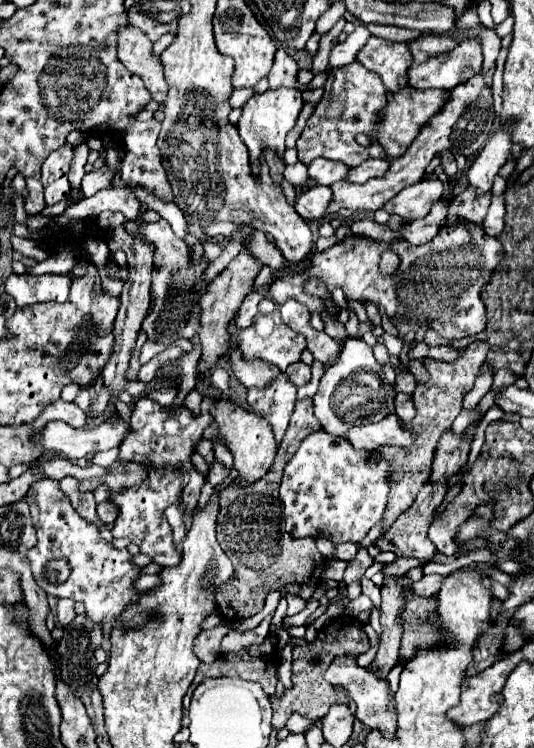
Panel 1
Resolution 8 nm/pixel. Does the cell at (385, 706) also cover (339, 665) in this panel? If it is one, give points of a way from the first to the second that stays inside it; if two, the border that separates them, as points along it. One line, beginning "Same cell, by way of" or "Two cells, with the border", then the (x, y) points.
Same cell, by way of (368, 678)

